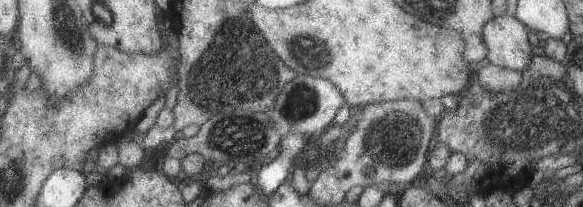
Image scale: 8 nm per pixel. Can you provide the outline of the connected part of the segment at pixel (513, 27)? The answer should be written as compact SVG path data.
M493 16L482 25L486 59L493 67L522 72L528 68L533 54L527 40L529 28L515 16Z

